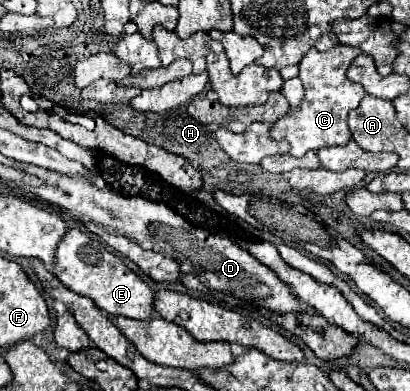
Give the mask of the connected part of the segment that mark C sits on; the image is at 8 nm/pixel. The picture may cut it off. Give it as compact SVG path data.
M334 46L326 52L308 50L308 54L300 62L300 80L304 84L302 104L282 116L270 130L274 140L286 140L290 144L290 156L304 156L308 150L320 150L326 146L344 146L352 134L348 130L348 112L358 106L364 98L362 86L354 84L346 76L346 68L360 54L354 46Z

